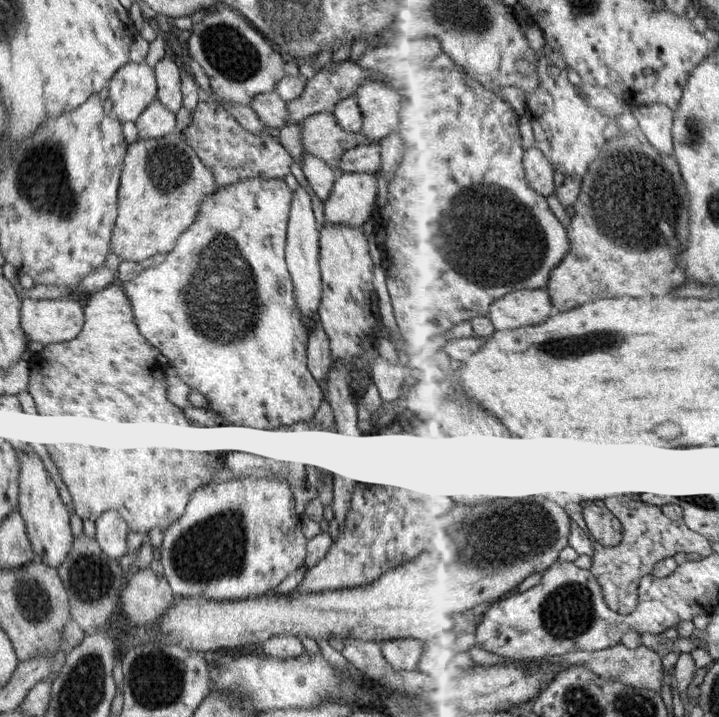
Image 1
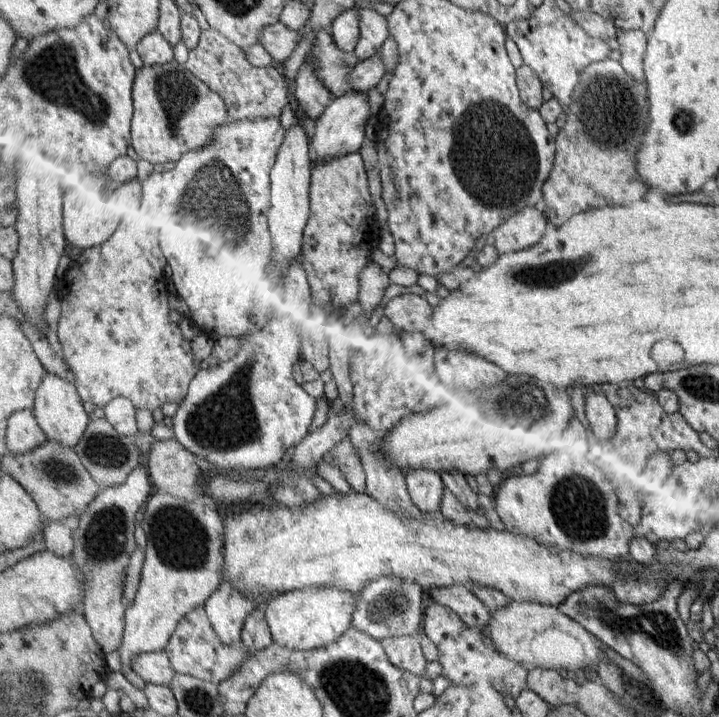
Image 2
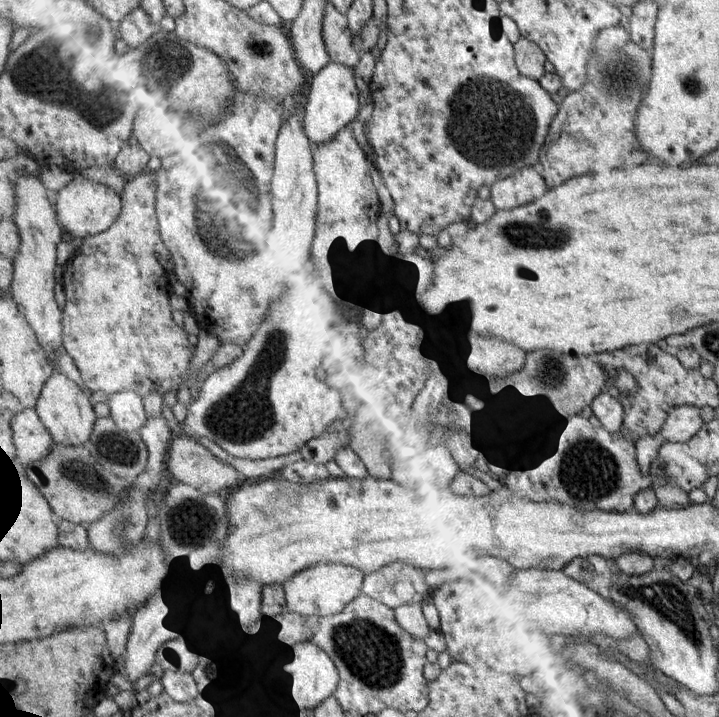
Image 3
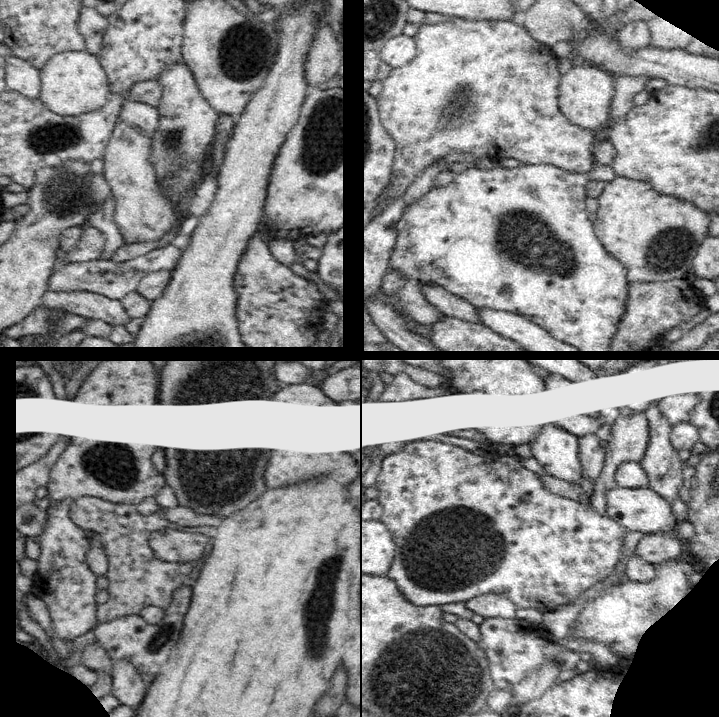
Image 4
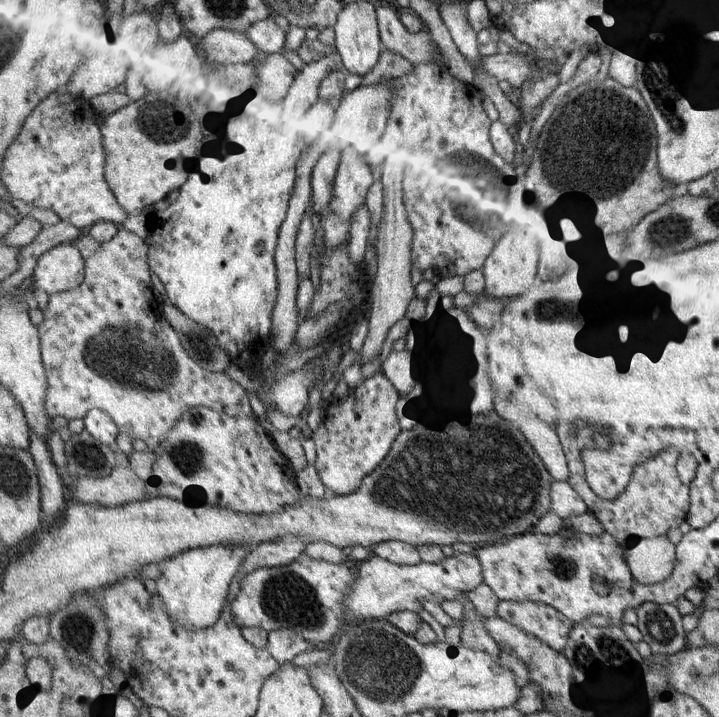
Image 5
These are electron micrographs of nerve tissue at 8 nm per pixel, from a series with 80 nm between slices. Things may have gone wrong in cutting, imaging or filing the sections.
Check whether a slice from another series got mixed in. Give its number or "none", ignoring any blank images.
none

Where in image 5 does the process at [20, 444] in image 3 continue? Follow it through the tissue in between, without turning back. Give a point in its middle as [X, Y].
[9, 423]

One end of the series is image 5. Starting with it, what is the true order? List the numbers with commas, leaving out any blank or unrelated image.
5, 4, 1, 2, 3

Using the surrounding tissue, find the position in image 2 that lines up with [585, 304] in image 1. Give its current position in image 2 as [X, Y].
[575, 218]

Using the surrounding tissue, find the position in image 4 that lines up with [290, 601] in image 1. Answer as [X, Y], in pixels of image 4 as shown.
[245, 213]

